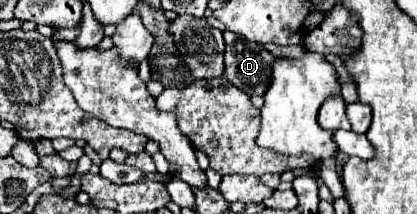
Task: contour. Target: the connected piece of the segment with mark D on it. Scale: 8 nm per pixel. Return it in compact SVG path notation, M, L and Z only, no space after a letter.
M225 31L225 77L249 95L265 95L271 81L273 55L259 43L249 43L239 35Z

